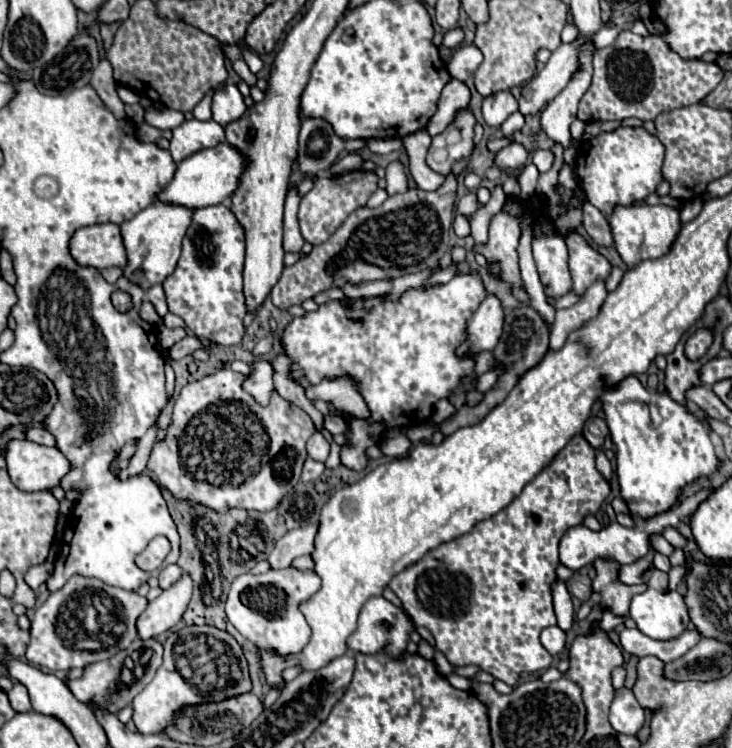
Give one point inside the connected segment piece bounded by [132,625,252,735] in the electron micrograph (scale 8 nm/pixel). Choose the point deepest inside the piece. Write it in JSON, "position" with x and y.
{"position":[155,708]}

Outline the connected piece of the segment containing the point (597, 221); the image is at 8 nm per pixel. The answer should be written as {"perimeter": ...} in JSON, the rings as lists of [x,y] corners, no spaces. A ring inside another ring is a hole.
{"perimeter":[[[584,203],[584,227],[588,231],[588,235],[594,239],[594,243],[610,247],[614,243],[612,233],[610,233],[610,223],[608,219],[590,203]]]}

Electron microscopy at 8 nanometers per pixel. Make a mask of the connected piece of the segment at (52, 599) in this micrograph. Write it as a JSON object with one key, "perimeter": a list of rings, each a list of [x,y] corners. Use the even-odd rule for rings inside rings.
{"perimeter":[[[74,575],[68,583],[52,593],[42,603],[30,627],[30,643],[26,649],[26,661],[34,667],[46,667],[54,671],[70,671],[74,667],[86,667],[94,661],[106,661],[118,651],[128,649],[138,637],[136,621],[146,609],[148,599],[136,591],[124,591],[108,587],[98,579]],[[88,599],[92,599],[88,603]]]}

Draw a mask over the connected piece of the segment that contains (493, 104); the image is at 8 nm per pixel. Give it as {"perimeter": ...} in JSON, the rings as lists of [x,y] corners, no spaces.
{"perimeter":[[[500,91],[484,99],[482,103],[482,117],[490,127],[500,127],[514,111],[518,111],[518,101],[512,97],[510,91]]]}

